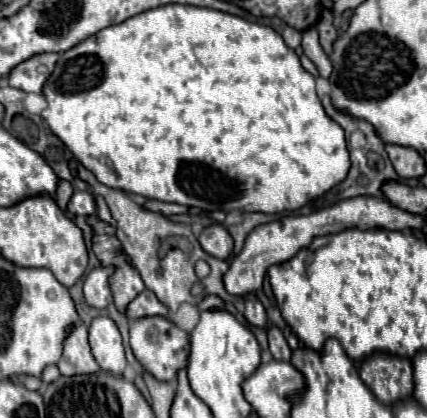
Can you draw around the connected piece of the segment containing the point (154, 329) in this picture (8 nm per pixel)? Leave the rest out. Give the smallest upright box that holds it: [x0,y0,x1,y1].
[130,317,190,381]

